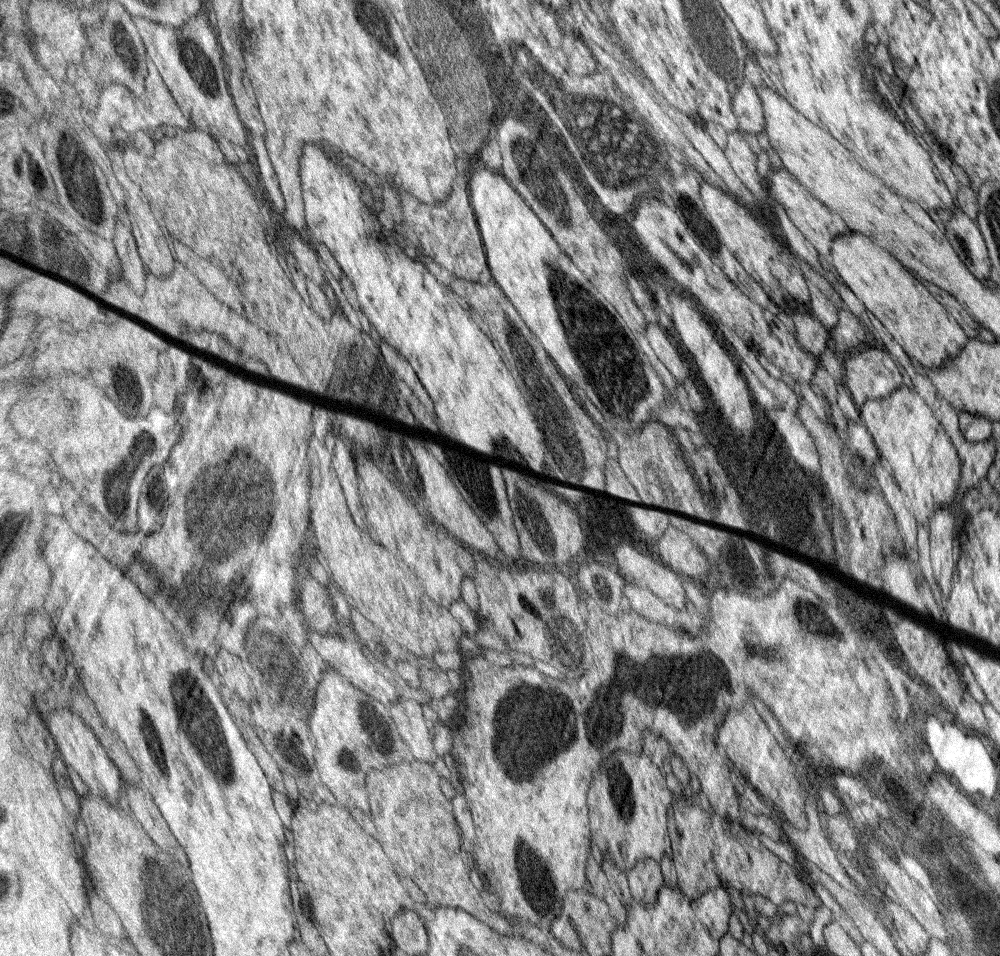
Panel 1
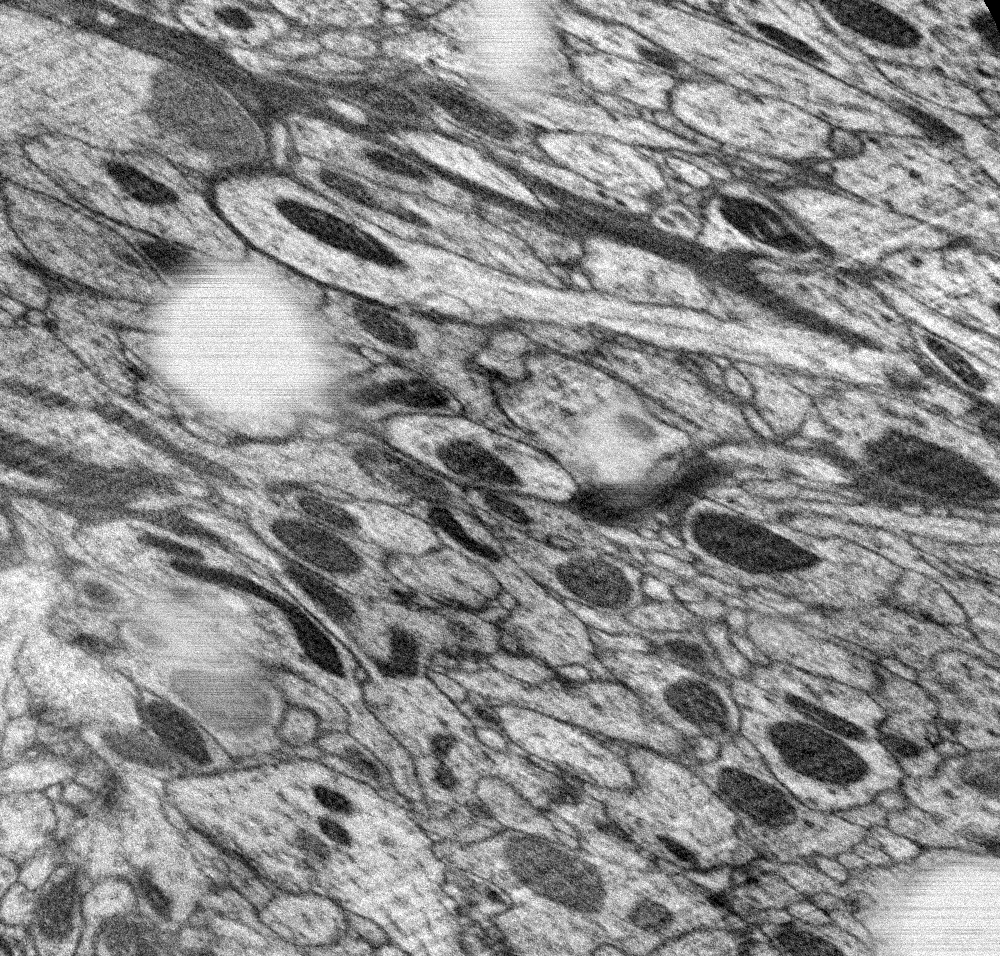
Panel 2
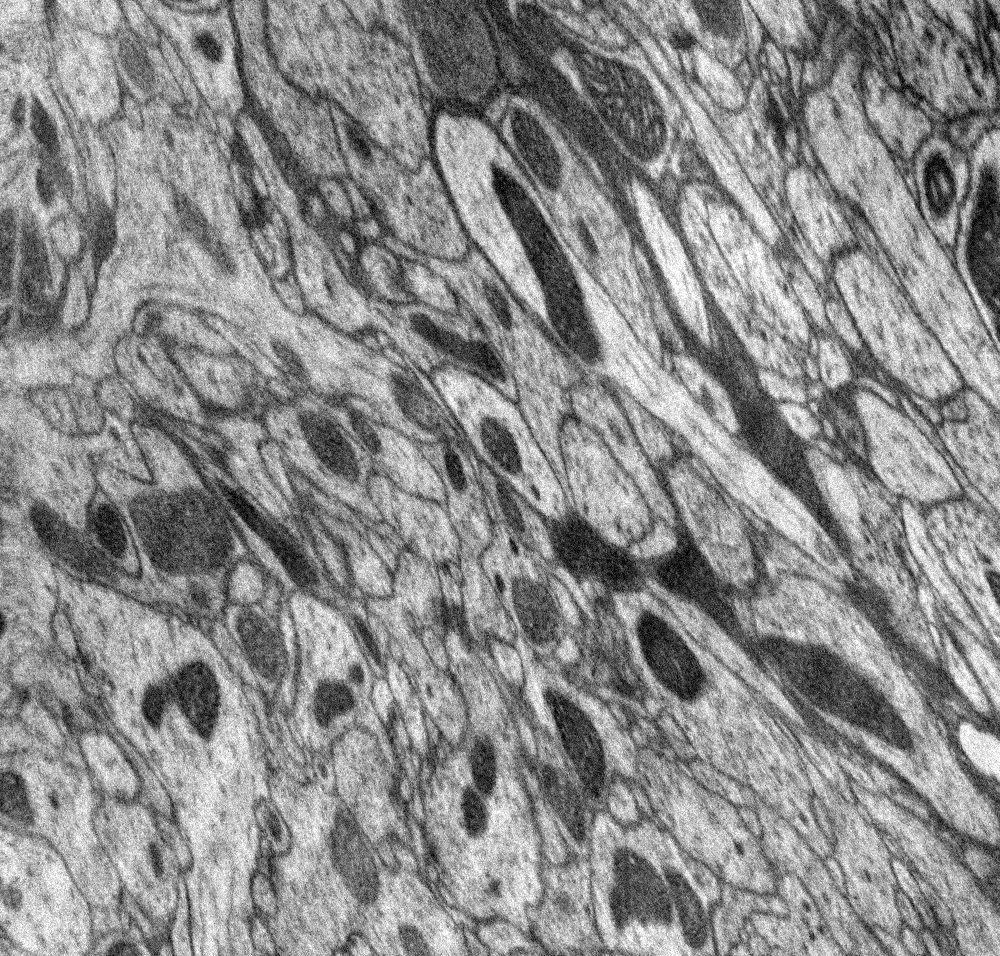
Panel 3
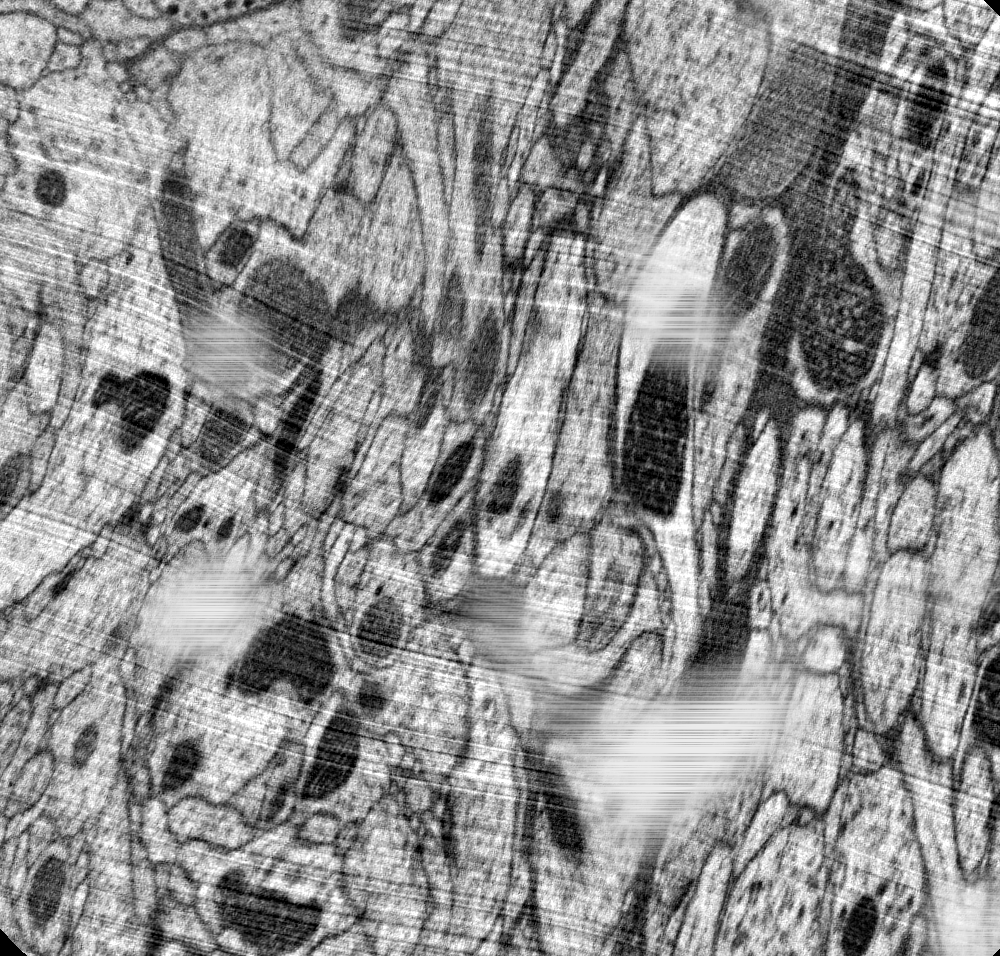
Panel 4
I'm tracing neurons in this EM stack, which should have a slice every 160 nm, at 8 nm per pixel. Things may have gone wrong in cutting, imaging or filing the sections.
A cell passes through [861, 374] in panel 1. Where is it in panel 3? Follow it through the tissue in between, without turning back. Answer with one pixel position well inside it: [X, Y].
[833, 366]

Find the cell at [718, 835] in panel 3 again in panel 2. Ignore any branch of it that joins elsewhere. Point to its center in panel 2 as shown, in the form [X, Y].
[780, 639]

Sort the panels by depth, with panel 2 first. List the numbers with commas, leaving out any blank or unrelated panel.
2, 3, 4, 1

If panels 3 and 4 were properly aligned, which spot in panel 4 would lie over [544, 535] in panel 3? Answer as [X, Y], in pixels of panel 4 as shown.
[453, 576]

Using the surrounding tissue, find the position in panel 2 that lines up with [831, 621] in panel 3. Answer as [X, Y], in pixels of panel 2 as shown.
[869, 424]

